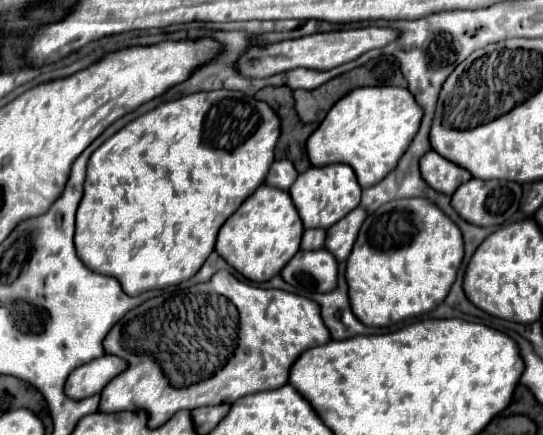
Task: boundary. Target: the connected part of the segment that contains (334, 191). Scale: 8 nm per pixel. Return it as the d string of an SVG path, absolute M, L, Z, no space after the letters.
M326 165L326 167L310 167L302 173L294 185L290 187L290 197L300 213L304 229L322 227L328 229L342 217L346 217L352 209L360 205L360 185L350 165Z

